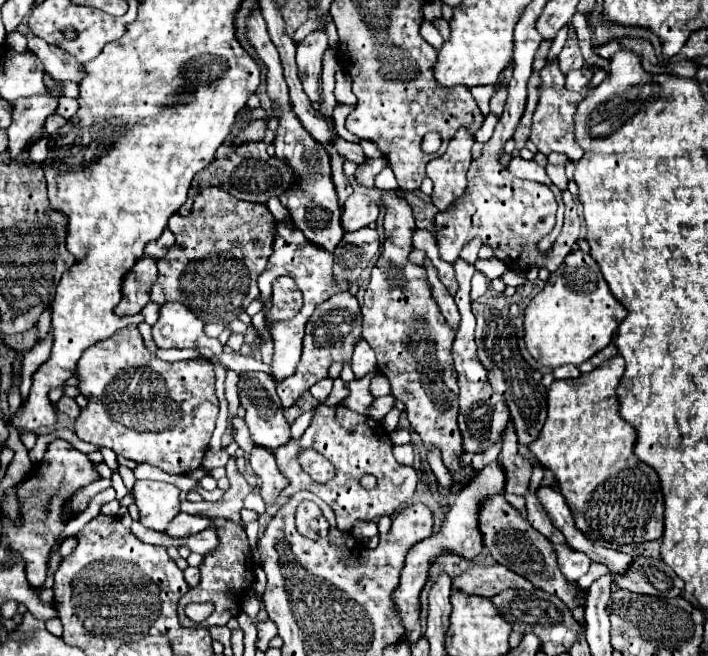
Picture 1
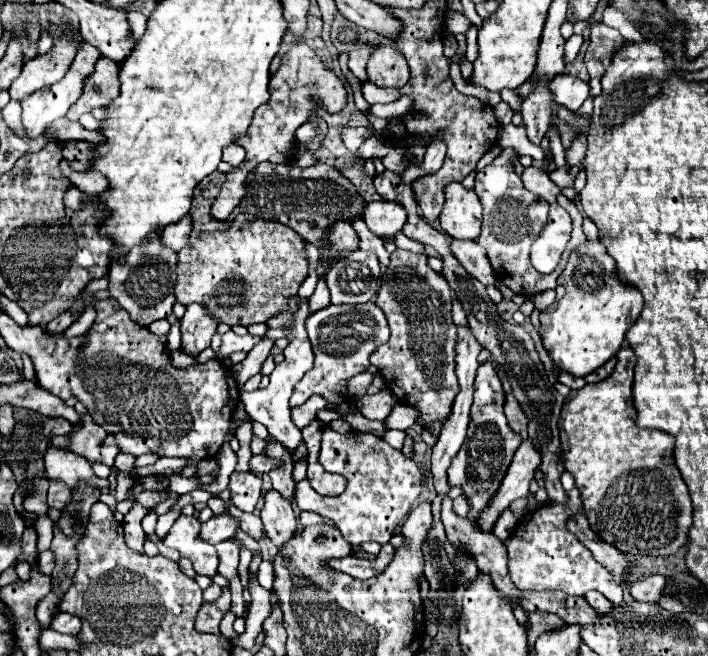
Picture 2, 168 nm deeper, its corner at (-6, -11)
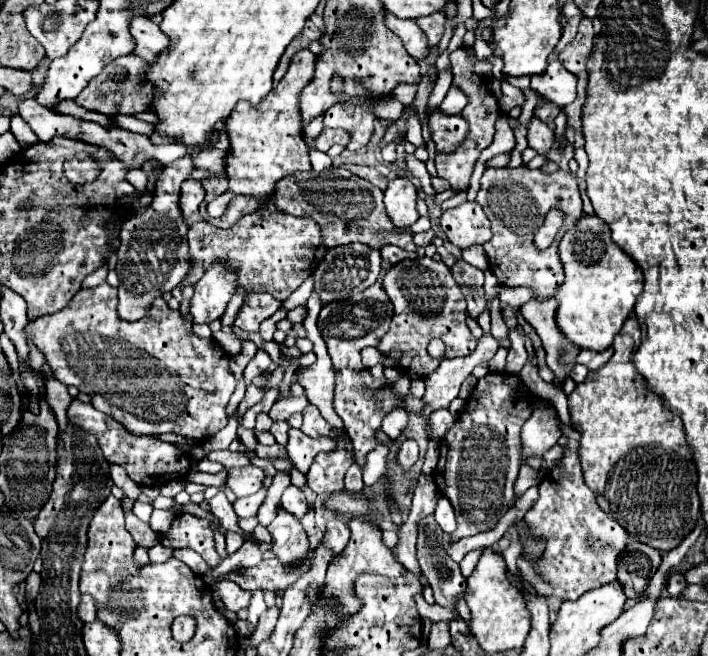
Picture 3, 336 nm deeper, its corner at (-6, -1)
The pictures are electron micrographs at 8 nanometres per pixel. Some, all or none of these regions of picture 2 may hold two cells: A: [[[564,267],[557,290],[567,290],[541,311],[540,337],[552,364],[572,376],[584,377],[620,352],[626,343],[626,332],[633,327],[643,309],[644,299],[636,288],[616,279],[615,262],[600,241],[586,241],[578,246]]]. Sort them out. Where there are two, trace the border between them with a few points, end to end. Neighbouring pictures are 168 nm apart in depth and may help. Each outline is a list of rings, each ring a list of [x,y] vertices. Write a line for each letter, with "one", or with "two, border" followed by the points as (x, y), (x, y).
A: one

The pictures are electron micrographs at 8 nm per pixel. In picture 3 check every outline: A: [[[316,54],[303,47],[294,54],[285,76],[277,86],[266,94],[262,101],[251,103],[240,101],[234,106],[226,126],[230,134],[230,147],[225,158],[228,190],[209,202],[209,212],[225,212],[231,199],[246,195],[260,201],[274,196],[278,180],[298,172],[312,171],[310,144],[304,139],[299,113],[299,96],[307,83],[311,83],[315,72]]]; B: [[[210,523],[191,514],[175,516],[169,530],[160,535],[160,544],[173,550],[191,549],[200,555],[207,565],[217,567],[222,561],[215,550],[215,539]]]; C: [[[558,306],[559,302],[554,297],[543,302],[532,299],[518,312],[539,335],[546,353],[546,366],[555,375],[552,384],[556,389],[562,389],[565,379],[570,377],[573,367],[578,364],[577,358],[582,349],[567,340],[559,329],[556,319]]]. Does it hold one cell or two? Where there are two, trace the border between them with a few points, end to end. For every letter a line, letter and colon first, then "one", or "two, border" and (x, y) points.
A: one
B: one
C: one

